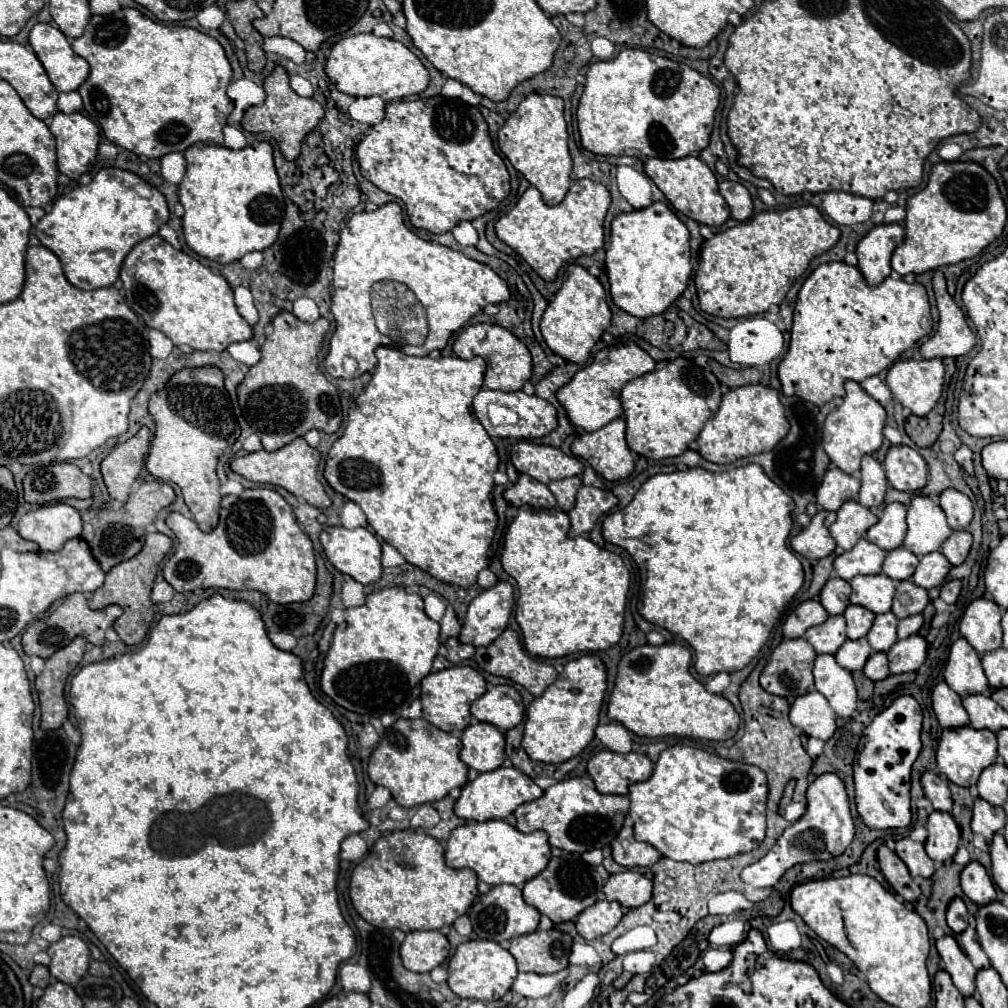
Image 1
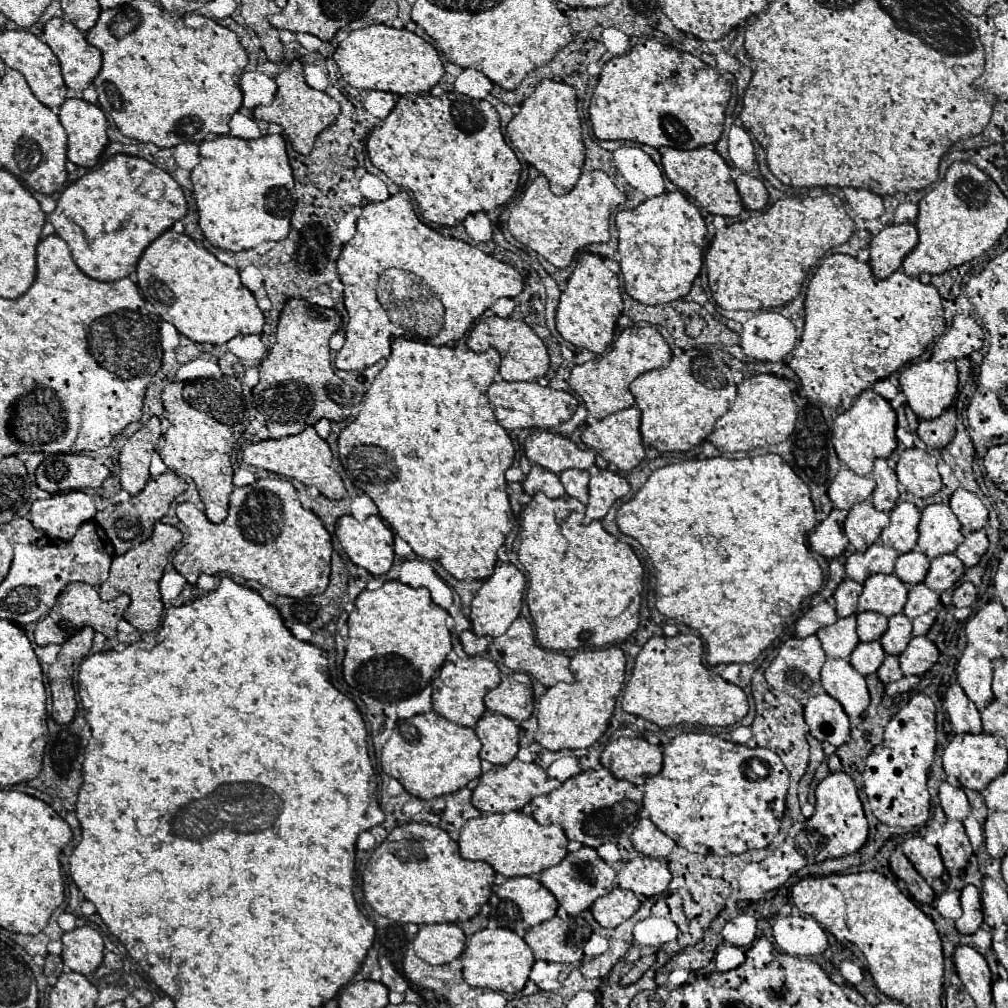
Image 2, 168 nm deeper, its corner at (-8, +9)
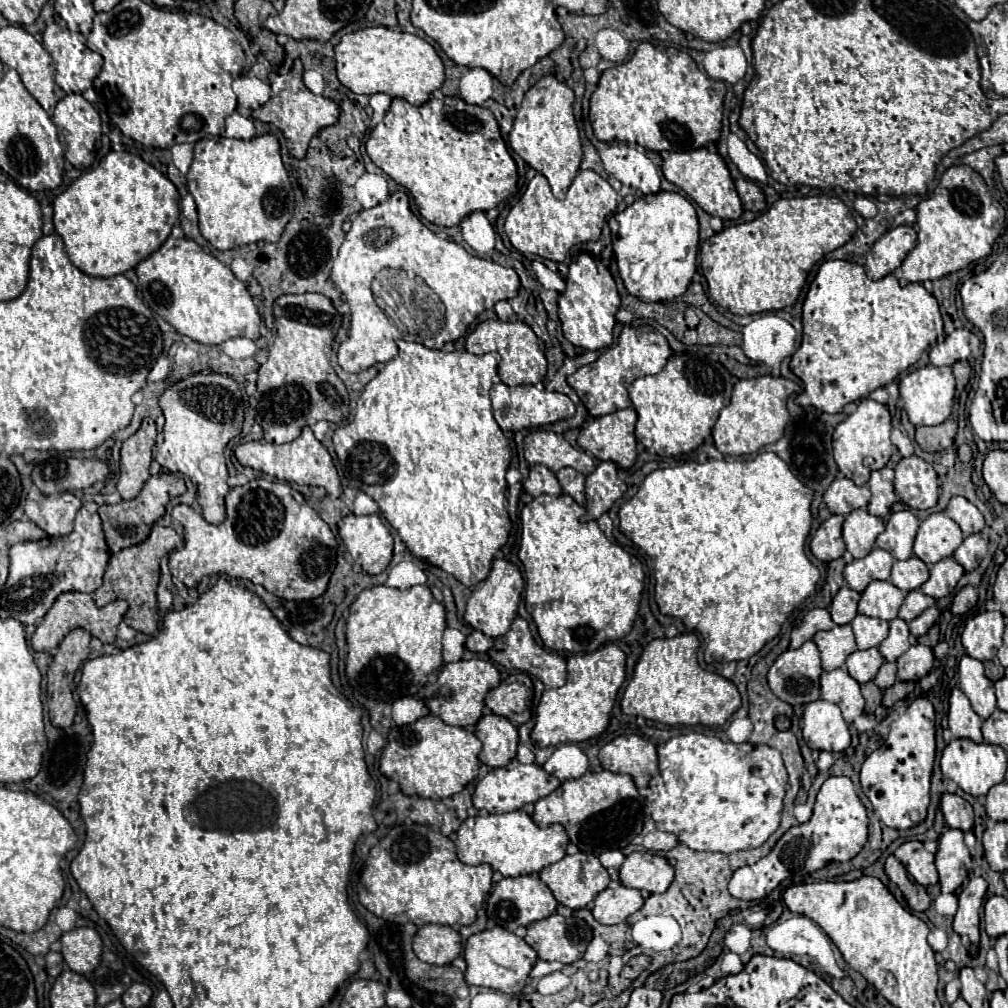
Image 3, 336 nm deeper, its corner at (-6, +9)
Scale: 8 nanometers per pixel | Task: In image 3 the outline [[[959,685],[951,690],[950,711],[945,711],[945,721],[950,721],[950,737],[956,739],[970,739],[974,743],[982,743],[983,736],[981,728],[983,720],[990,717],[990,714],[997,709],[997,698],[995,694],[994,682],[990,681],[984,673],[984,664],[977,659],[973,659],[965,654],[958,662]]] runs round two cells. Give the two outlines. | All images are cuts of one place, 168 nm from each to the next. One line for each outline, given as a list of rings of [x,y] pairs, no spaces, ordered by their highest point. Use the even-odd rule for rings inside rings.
[[[965,654],[958,663],[958,686],[968,697],[974,712],[986,720],[997,709],[994,682],[986,677],[983,662]]]
[[[956,686],[948,694],[950,695],[950,711],[946,709],[945,721],[946,723],[950,721],[950,731],[952,731],[950,737],[982,743],[983,720],[972,709],[972,704],[966,694],[961,691],[959,686]]]

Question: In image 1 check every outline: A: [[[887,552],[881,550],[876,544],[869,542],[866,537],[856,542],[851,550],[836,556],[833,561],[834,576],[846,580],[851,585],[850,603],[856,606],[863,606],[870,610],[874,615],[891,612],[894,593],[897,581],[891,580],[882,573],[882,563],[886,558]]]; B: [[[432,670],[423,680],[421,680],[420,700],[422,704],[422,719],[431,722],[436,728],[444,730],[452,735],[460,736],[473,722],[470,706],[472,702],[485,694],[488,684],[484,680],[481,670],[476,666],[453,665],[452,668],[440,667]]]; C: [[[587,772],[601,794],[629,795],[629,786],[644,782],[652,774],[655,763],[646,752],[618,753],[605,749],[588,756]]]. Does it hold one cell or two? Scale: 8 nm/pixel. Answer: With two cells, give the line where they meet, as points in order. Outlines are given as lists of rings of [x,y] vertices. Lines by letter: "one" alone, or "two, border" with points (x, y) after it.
A: two, border (880, 573), (859, 574), (850, 582)
B: one
C: one

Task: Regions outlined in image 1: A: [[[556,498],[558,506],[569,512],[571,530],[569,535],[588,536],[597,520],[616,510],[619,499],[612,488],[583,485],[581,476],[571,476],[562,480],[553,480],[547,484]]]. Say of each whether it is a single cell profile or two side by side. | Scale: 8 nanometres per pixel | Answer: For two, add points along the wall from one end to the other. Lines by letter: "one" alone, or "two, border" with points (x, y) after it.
A: two, border (582, 484), (575, 493), (574, 505), (569, 512)

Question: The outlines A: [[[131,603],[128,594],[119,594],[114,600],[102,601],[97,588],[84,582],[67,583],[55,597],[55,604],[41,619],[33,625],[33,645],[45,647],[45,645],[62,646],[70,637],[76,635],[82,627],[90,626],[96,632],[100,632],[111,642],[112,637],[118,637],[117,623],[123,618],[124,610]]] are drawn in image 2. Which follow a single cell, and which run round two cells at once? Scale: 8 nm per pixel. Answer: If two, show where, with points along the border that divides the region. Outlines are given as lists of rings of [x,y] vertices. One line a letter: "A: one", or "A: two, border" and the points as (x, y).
A: one

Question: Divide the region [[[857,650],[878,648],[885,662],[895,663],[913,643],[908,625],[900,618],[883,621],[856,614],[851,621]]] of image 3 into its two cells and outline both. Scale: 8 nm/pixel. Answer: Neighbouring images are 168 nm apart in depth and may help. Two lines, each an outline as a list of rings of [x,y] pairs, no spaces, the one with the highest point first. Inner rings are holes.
[[[856,614],[851,621],[857,650],[878,647],[888,637],[889,622],[866,615]]]
[[[895,618],[893,621],[889,621],[888,637],[877,648],[885,662],[895,663],[912,643],[913,639],[908,625],[902,619]]]

